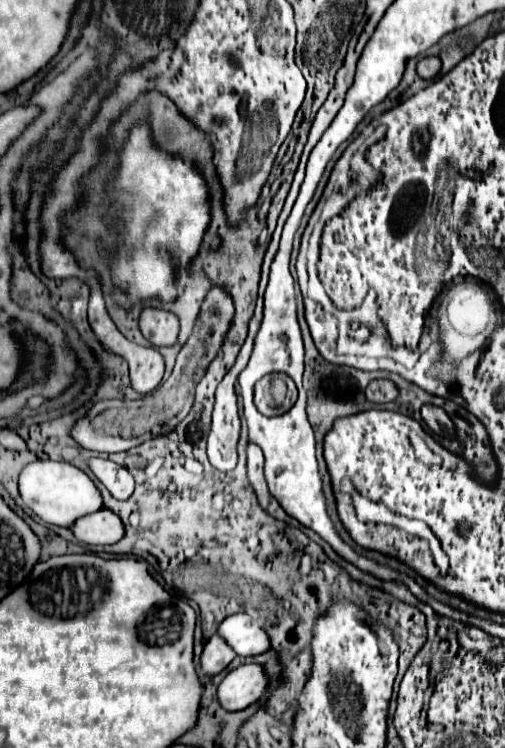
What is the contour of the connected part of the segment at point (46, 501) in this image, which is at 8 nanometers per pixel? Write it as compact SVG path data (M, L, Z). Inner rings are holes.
M29 463L19 477L19 493L23 497L23 503L47 525L71 527L81 515L91 515L93 511L103 509L103 497L101 491L95 487L93 479L71 463Z

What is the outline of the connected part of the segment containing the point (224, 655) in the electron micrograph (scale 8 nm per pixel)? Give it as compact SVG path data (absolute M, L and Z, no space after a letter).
M215 633L205 643L205 649L201 655L201 667L207 675L217 675L233 661L233 657L235 657L235 651L219 637L219 633Z

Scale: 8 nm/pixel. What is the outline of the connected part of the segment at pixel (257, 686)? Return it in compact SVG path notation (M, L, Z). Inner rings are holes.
M257 663L239 665L219 685L217 697L227 711L241 711L267 695L269 677Z

